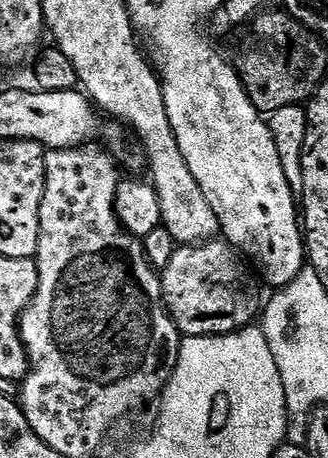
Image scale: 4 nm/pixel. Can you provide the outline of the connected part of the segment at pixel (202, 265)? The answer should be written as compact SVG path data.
M218 241L181 245L161 275L165 305L182 336L226 335L244 327L253 315L249 271L237 260L238 252Z

